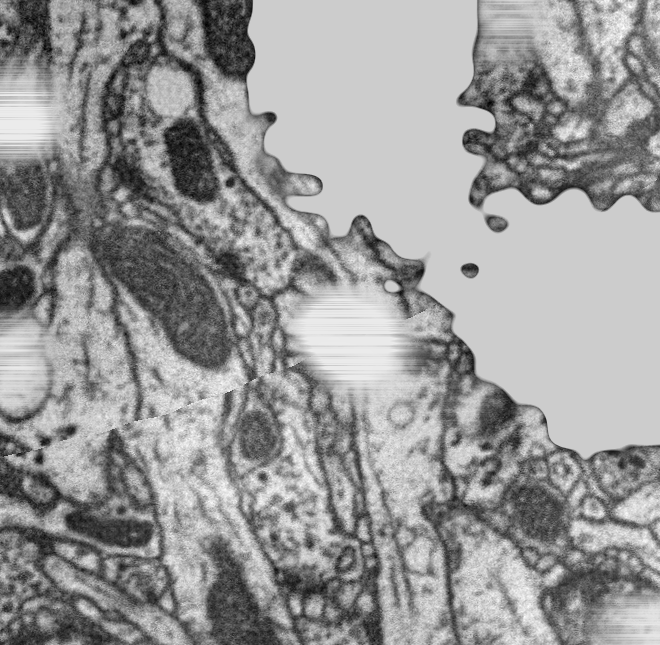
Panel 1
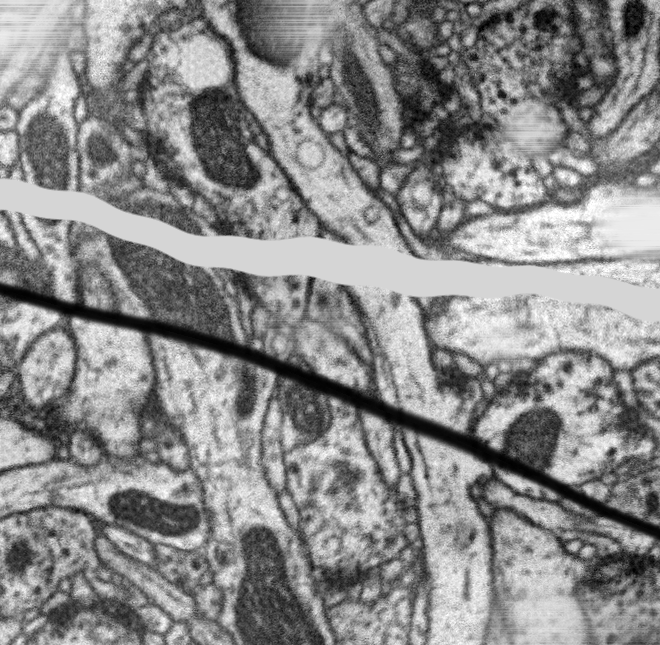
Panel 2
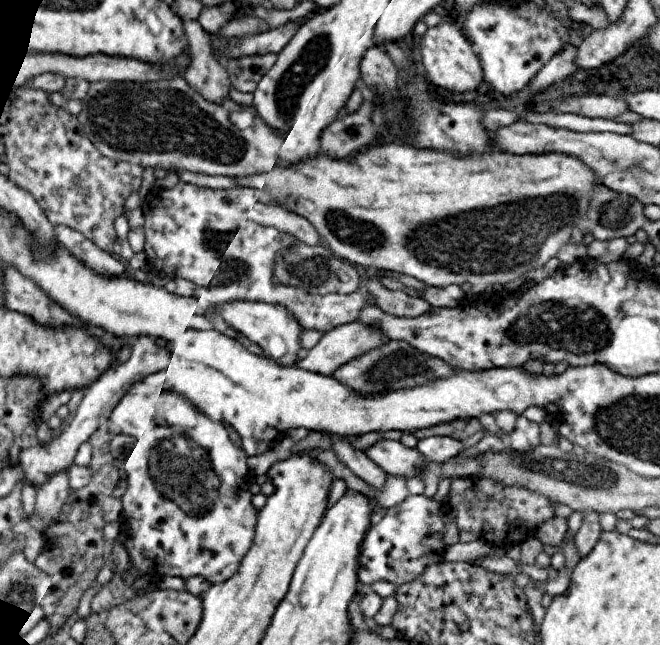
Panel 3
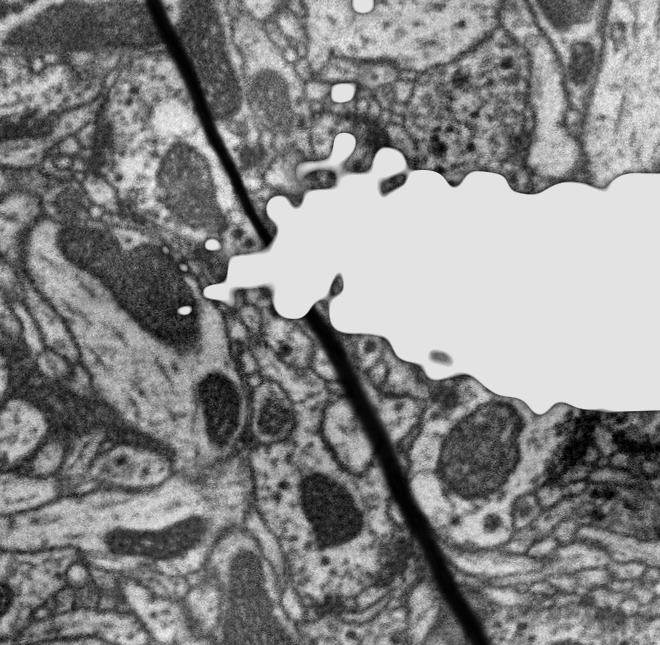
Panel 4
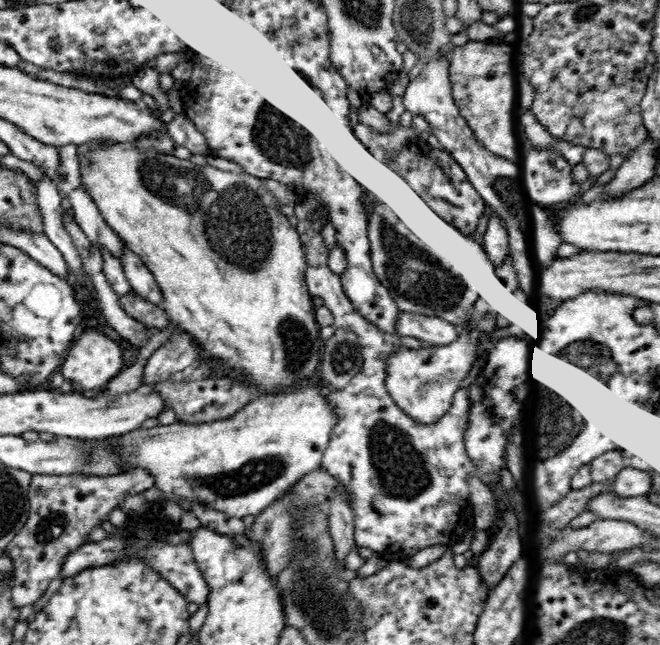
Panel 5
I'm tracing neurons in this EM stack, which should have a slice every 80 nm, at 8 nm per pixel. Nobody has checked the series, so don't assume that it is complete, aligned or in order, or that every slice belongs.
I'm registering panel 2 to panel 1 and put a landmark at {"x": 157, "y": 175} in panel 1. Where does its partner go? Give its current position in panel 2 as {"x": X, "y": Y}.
{"x": 184, "y": 153}

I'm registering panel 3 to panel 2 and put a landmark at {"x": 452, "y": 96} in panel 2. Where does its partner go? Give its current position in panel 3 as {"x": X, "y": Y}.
{"x": 482, "y": 542}

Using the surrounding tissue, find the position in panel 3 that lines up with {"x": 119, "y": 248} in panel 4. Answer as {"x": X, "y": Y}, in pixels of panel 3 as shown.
{"x": 548, "y": 234}

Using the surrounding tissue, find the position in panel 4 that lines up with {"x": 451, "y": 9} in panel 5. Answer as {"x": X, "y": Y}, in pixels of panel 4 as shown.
{"x": 302, "y": 81}

